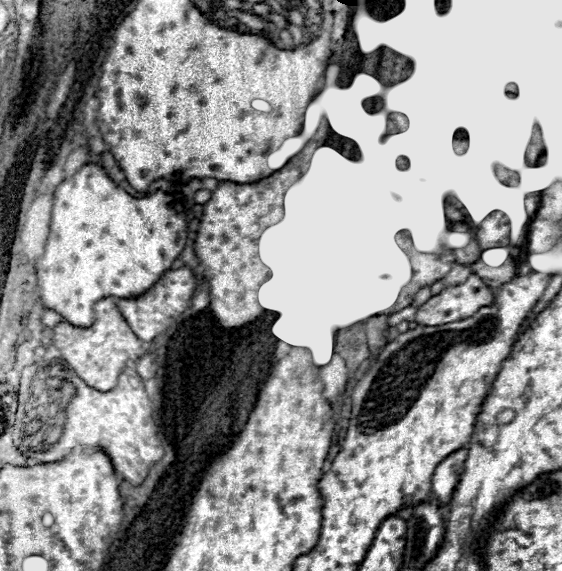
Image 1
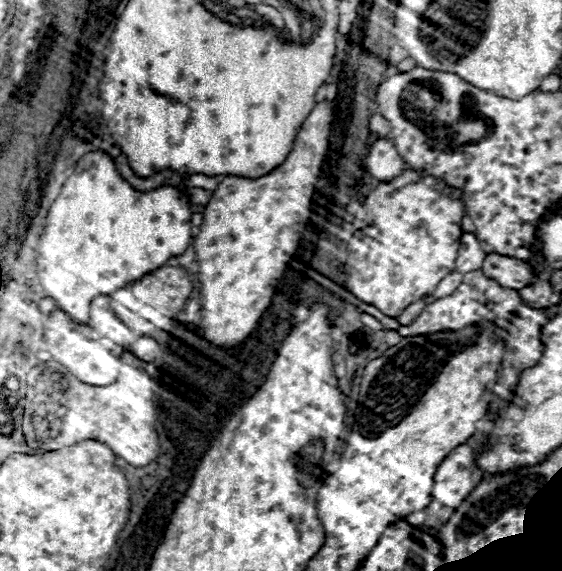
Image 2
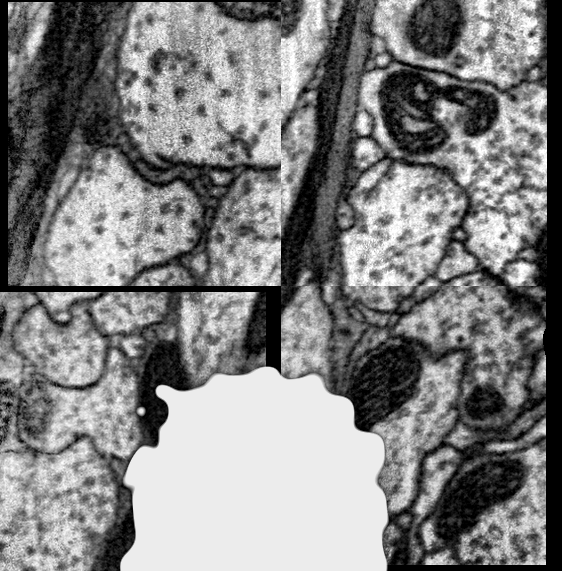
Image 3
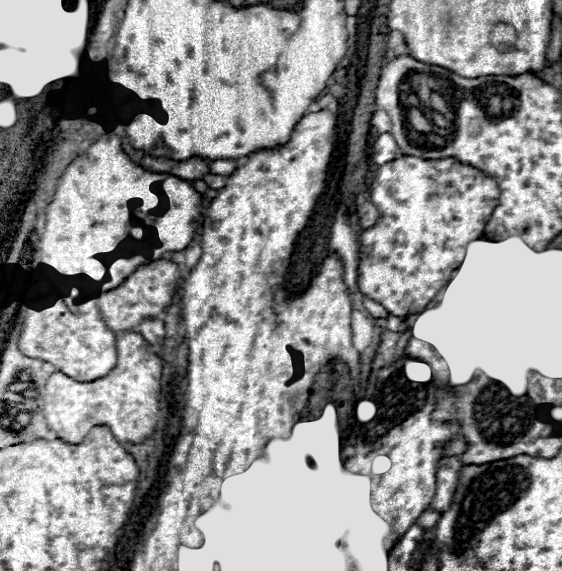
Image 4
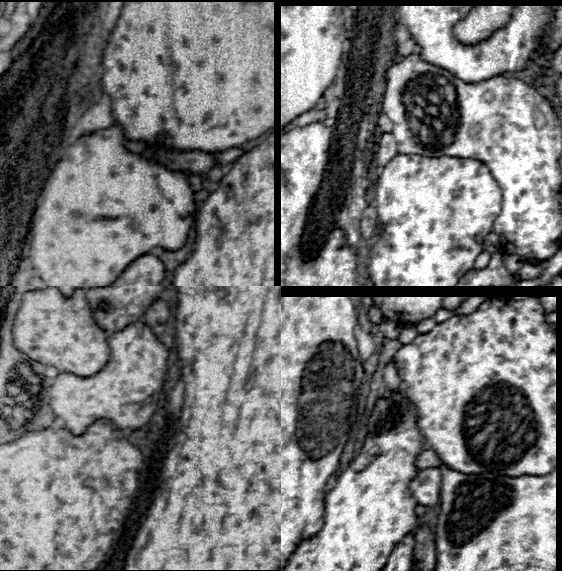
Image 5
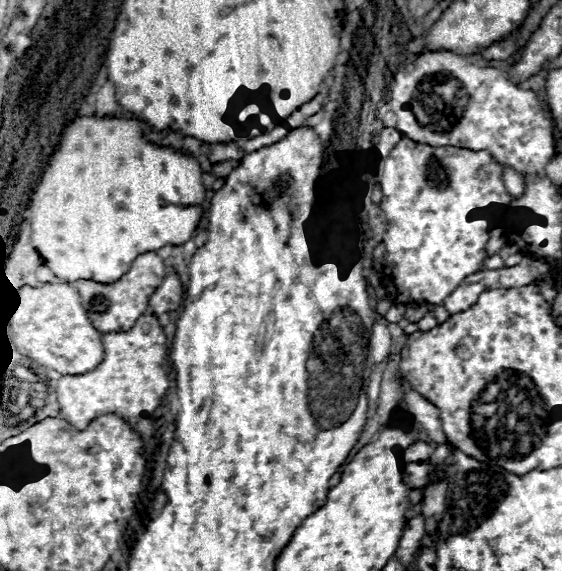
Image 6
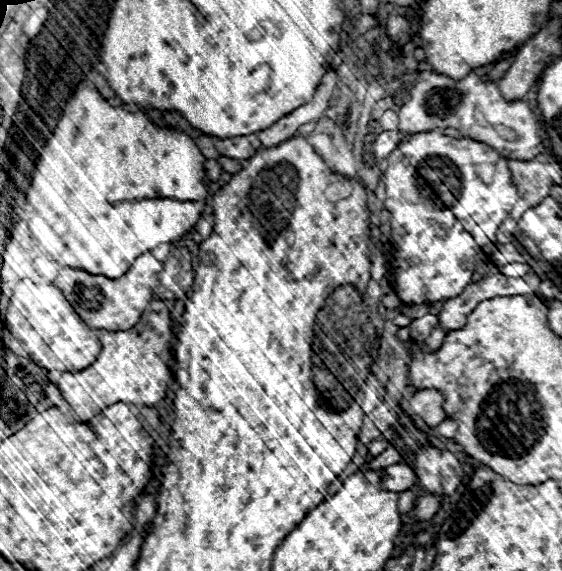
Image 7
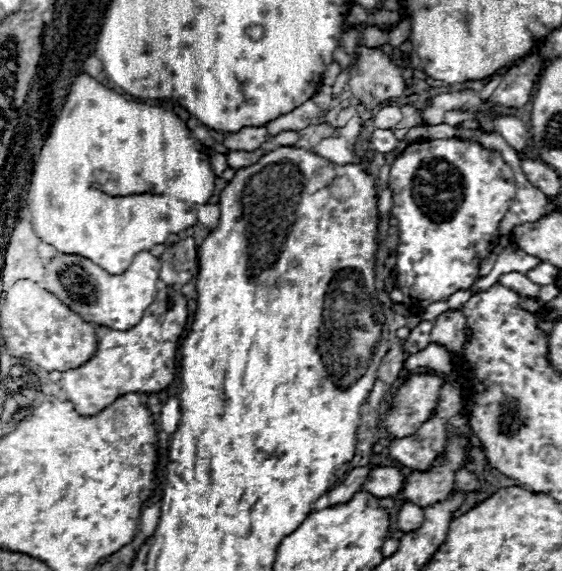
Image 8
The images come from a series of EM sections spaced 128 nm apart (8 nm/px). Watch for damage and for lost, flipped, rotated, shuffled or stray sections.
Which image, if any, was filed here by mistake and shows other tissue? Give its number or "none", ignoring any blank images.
none

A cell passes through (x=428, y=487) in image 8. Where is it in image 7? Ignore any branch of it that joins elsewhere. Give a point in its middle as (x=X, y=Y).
(x=426, y=506)

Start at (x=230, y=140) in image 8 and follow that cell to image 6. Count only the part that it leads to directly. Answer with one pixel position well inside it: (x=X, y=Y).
(x=226, y=151)

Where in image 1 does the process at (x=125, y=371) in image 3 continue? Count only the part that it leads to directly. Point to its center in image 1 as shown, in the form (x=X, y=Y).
(x=120, y=421)

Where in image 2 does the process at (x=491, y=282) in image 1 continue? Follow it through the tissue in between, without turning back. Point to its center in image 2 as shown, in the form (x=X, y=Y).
(x=515, y=274)

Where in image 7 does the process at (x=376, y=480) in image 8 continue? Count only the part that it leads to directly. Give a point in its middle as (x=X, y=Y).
(x=398, y=478)

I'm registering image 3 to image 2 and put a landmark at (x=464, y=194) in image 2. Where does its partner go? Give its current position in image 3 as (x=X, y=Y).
(x=448, y=194)

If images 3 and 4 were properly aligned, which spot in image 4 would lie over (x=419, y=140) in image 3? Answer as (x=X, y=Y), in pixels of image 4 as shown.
(x=435, y=140)

